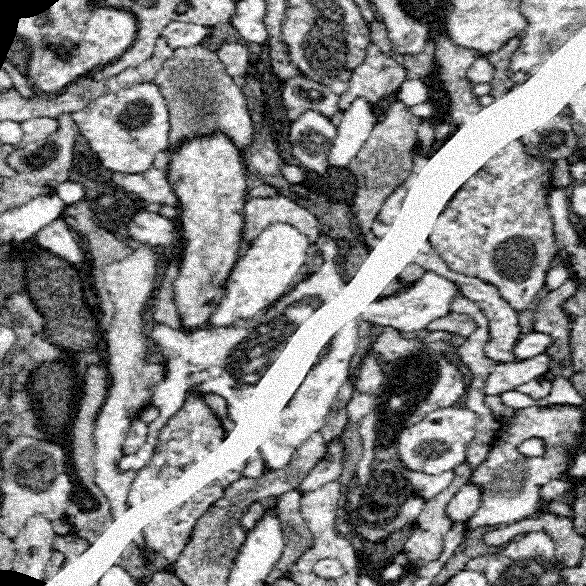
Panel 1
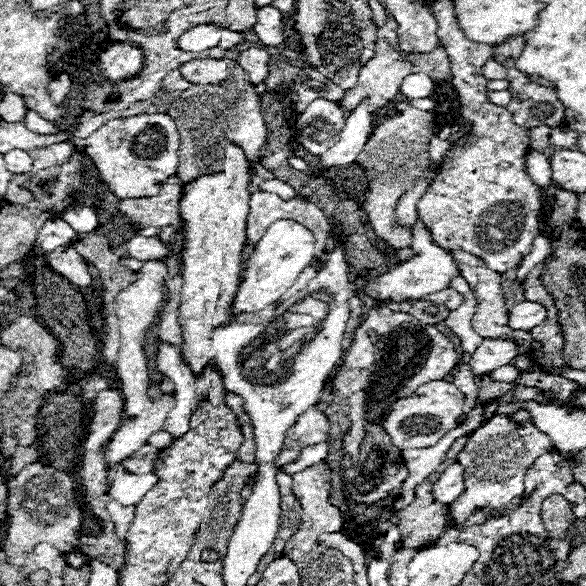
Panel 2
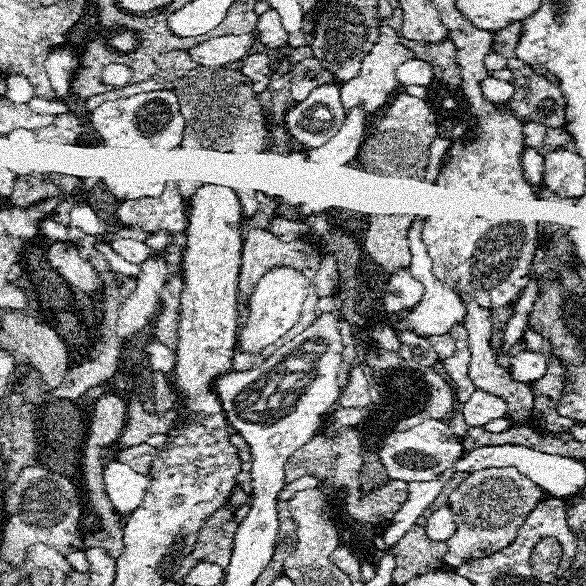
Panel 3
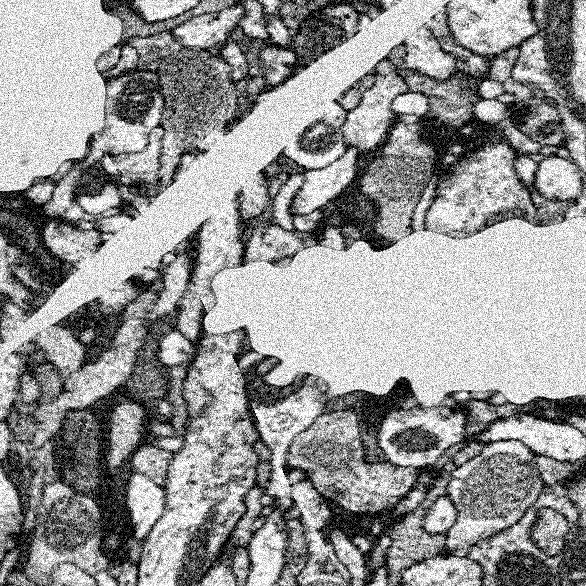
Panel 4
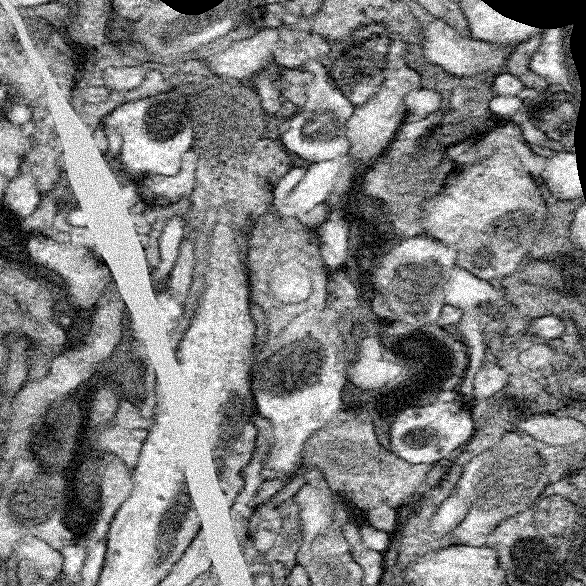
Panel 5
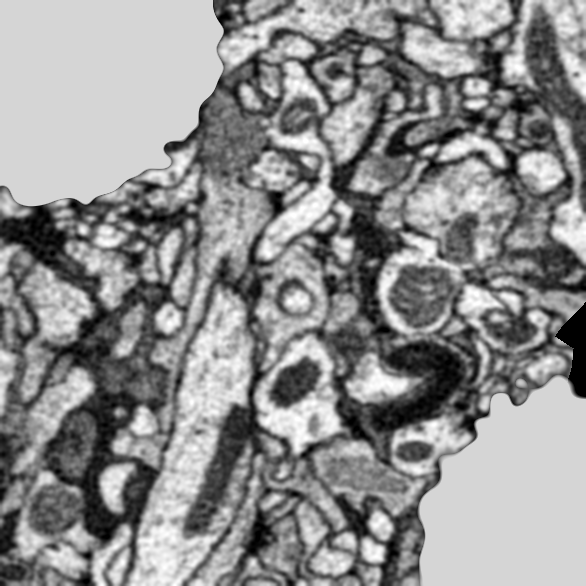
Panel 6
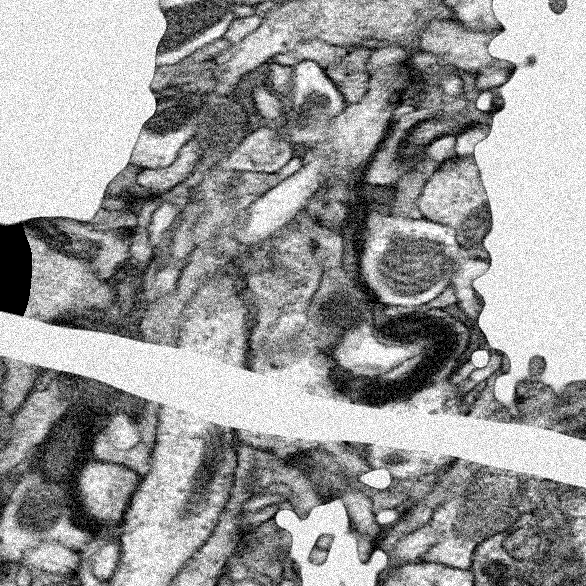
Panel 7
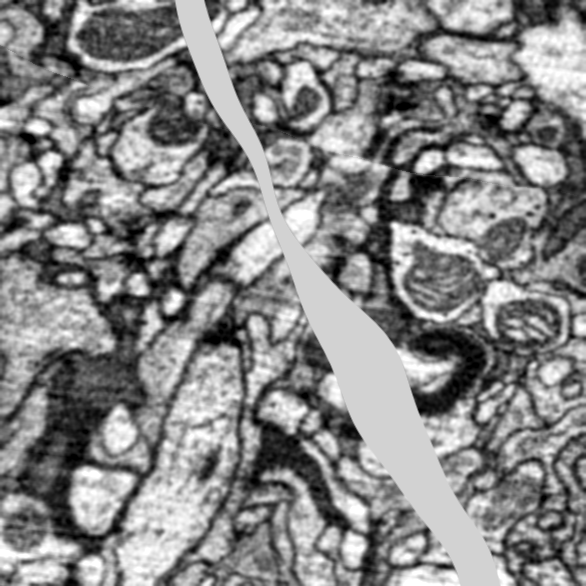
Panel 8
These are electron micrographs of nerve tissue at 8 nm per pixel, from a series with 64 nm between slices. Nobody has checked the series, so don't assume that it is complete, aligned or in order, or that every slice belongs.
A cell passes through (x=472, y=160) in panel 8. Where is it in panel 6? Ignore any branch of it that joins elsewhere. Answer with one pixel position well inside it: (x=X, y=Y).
(x=478, y=141)

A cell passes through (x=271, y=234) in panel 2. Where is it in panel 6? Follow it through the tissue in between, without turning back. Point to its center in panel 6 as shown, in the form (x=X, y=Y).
(x=294, y=299)

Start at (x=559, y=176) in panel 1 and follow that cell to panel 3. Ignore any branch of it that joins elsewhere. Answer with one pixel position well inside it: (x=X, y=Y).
(x=535, y=136)

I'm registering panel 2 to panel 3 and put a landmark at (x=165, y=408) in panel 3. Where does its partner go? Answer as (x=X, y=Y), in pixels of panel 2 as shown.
(x=166, y=401)

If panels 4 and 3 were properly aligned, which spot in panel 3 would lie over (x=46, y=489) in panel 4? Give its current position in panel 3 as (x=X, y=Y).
(x=22, y=474)

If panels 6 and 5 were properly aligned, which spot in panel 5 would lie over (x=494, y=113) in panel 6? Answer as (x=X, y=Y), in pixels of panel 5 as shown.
(x=524, y=114)

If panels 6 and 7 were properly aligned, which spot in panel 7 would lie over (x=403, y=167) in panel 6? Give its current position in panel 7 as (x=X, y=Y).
(x=420, y=158)

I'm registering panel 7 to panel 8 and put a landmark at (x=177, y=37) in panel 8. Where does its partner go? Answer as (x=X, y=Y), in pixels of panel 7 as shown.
(x=205, y=33)

